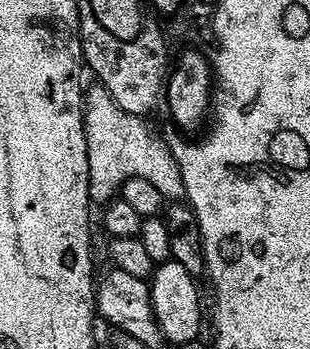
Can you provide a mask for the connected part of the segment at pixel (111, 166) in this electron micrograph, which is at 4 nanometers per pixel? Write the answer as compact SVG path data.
M93 83L93 86L86 88L83 93L83 108L85 110L85 138L87 139L87 163L89 164L89 199L90 202L108 203L120 194L123 183L127 179L138 177L147 179L155 191L159 191L162 198L181 199L184 198L185 188L183 187L183 175L179 171L179 163L175 159L172 148L164 145L159 138L153 137L151 130L145 126L145 117L136 117L134 113L123 111L115 99L105 90L100 83Z

